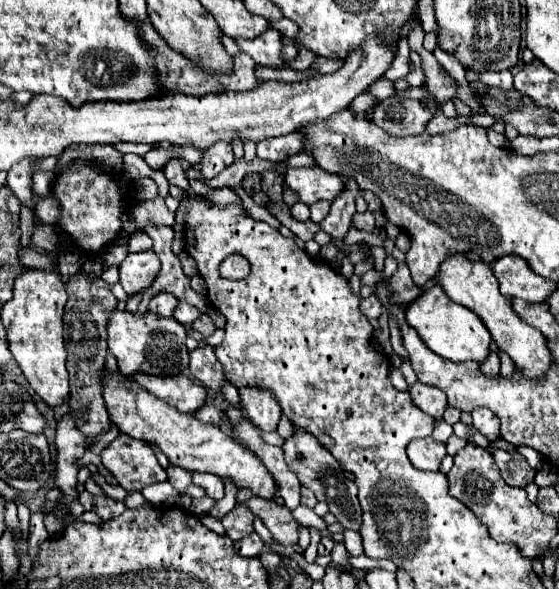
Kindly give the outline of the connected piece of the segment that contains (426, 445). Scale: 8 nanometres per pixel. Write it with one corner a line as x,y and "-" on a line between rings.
425,437
425,439
413,439
407,445
407,455
417,469
437,471
447,451
445,451
445,443
439,443
433,437

